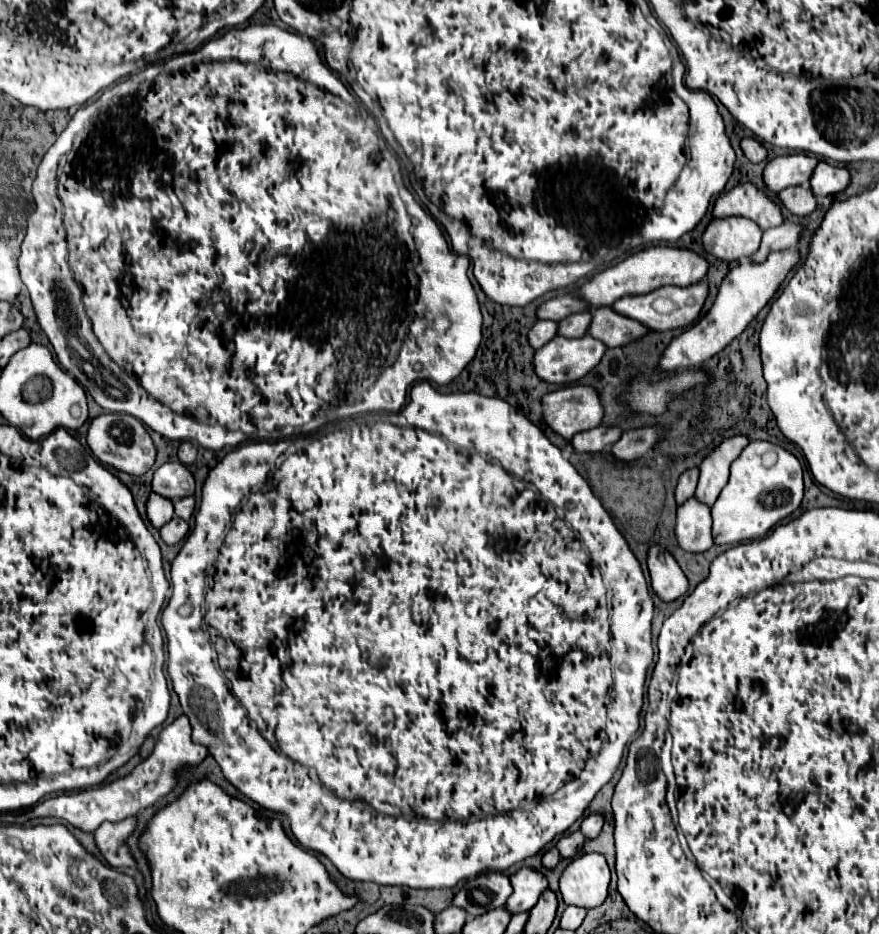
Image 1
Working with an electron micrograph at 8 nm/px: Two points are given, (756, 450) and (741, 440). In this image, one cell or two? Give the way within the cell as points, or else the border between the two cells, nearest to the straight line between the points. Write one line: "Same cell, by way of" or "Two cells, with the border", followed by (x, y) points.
Two cells, with the border (710, 506), (715, 504), (723, 487), (727, 486), (733, 461), (739, 457), (743, 449), (750, 443)

